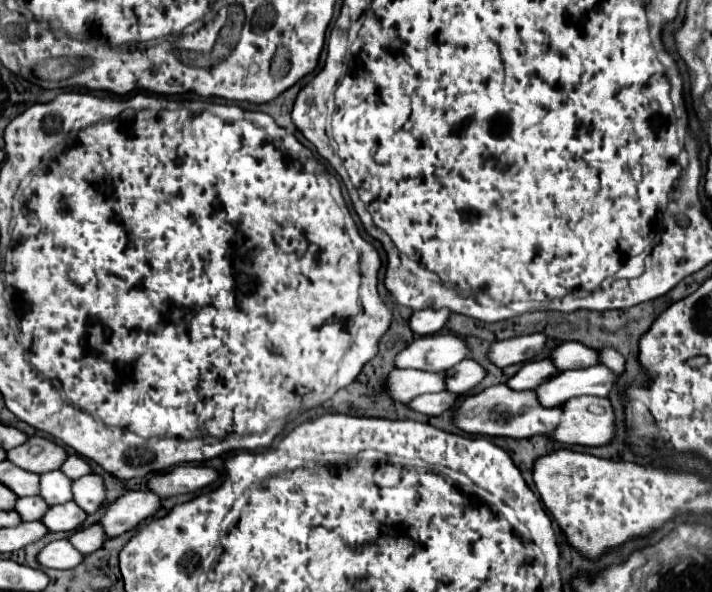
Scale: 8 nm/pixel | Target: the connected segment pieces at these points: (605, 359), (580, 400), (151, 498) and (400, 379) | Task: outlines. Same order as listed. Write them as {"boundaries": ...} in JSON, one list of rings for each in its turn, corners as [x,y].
{"boundaries":[[[[604,347],[598,351],[600,364],[605,365],[607,368],[611,369],[613,373],[617,373],[617,375],[625,371],[625,359],[618,351],[609,347]]],[[[573,397],[563,405],[563,417],[553,439],[569,445],[601,447],[615,439],[615,411],[609,399],[601,397]]],[[[129,491],[109,505],[101,525],[105,527],[107,537],[117,537],[125,531],[135,529],[145,519],[153,517],[161,507],[163,497],[157,497],[153,491]]],[[[393,369],[387,377],[389,393],[401,401],[409,403],[419,395],[437,393],[445,389],[445,371],[441,373],[423,373],[417,369]]]]}

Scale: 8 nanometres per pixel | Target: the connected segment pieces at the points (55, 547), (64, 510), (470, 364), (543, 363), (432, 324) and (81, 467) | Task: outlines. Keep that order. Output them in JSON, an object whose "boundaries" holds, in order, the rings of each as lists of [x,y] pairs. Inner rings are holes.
{"boundaries":[[[[67,539],[53,541],[39,553],[39,563],[43,567],[51,567],[51,569],[73,569],[83,559],[85,559],[85,555],[77,553],[77,549],[73,549],[73,545],[69,545]]],[[[69,501],[69,503],[55,505],[53,509],[49,509],[41,521],[51,531],[73,531],[77,529],[73,525],[81,525],[85,519],[87,519],[87,513],[81,507],[77,507],[75,501]]],[[[473,359],[461,361],[461,365],[455,365],[453,369],[447,371],[447,391],[453,393],[467,393],[473,387],[477,387],[485,379],[487,371]]],[[[541,359],[541,361],[531,361],[531,363],[525,363],[517,375],[513,375],[507,385],[511,389],[537,389],[537,385],[541,385],[541,381],[549,379],[549,377],[555,377],[557,369],[553,369],[553,361],[549,359]]],[[[449,309],[413,311],[409,325],[411,325],[411,329],[417,335],[435,335],[435,333],[439,333],[447,325],[447,321],[451,319],[451,315],[453,313],[449,313]]],[[[71,455],[71,457],[67,457],[67,461],[63,463],[61,471],[63,471],[69,479],[77,479],[77,477],[89,475],[93,469],[91,469],[91,465],[89,465],[83,457],[79,457],[79,455]]]]}

